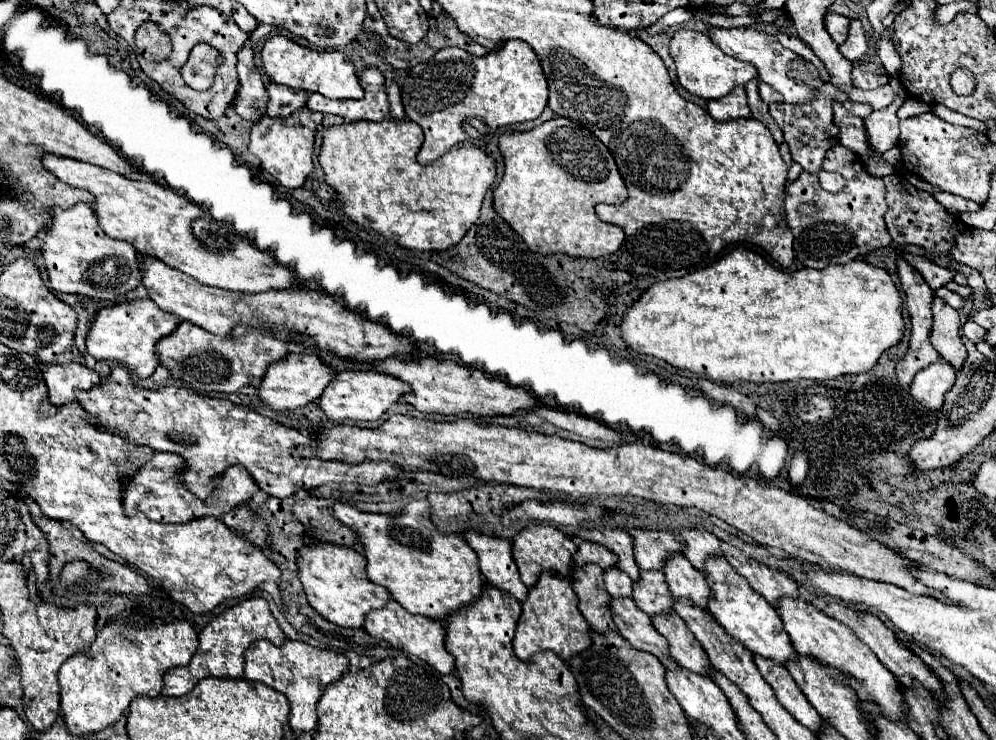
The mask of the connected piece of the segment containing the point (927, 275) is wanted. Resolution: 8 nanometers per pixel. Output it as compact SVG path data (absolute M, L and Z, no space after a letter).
M905 256L905 258L907 258L907 262L909 262L911 266L915 266L915 268L921 272L921 276L923 276L925 282L931 286L931 290L937 290L937 288L945 286L945 284L951 282L953 276L955 276L953 270L935 264L935 262L933 262L931 258L927 258L927 256Z

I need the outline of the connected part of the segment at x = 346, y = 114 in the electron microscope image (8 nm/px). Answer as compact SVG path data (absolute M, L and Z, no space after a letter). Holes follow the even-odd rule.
M367 66L361 76L361 86L365 90L365 98L361 100L329 100L321 94L311 94L317 96L317 106L325 106L325 114L335 114L345 118L347 122L357 122L357 120L383 120L389 116L389 102L385 94L385 78L383 74ZM363 80L373 80L363 84Z

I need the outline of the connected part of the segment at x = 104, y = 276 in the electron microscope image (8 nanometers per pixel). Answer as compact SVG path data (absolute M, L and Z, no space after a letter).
M75 204L69 210L63 208L53 208L53 222L47 228L47 236L45 236L45 248L41 252L45 266L47 266L47 274L49 274L49 282L51 288L55 292L61 294L79 294L85 298L93 298L93 300L107 300L107 302L115 302L119 298L123 298L127 292L135 290L141 284L141 268L139 268L139 254L133 246L129 246L129 242L121 242L121 240L113 240L109 238L103 228L99 226L99 220L93 212L93 204Z

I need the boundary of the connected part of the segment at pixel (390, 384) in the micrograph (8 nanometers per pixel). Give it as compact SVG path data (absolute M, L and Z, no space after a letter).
M345 370L339 372L337 378L325 388L317 404L323 408L325 416L343 422L343 420L353 420L353 422L373 422L383 416L383 412L393 406L403 394L411 392L409 384L401 382L399 378L393 378L385 372L377 370Z

